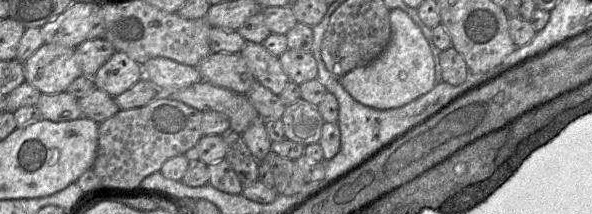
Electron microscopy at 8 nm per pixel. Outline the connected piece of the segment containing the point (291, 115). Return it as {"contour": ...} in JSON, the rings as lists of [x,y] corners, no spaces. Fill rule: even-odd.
{"contour":[[[303,99],[286,106],[281,118],[285,139],[303,146],[319,143],[324,120],[318,108]]]}

